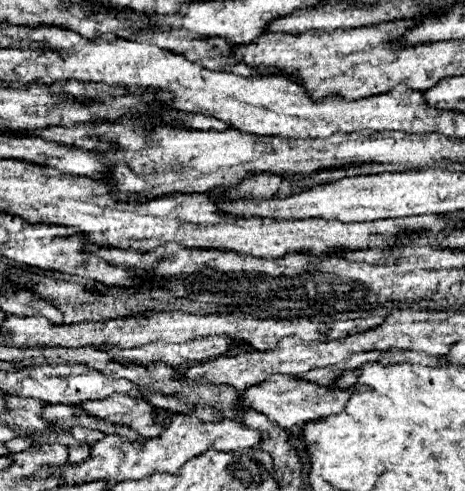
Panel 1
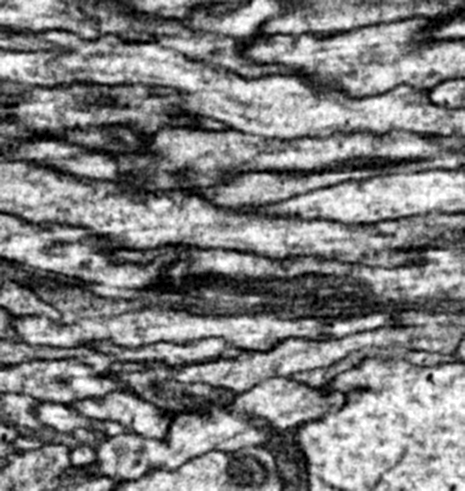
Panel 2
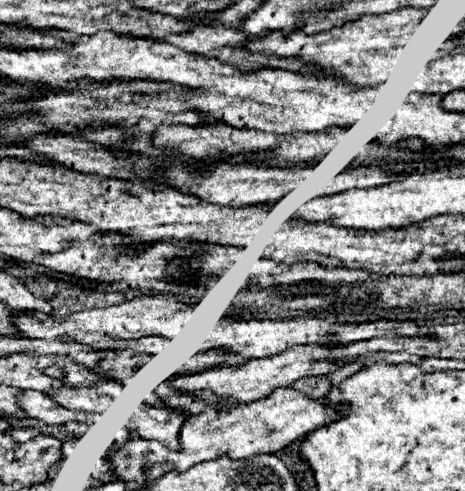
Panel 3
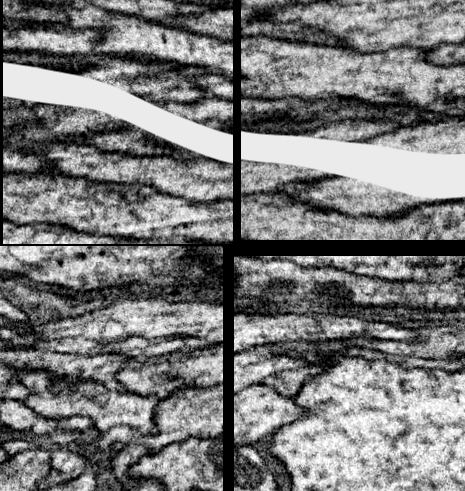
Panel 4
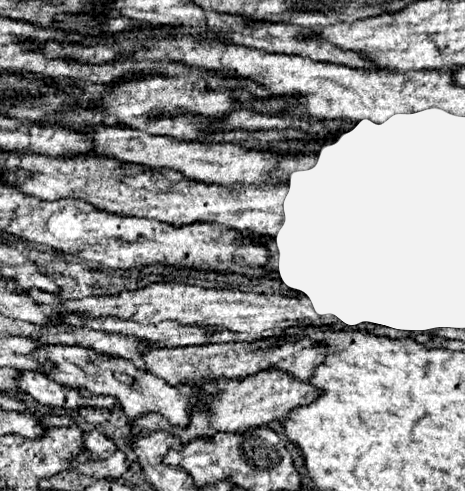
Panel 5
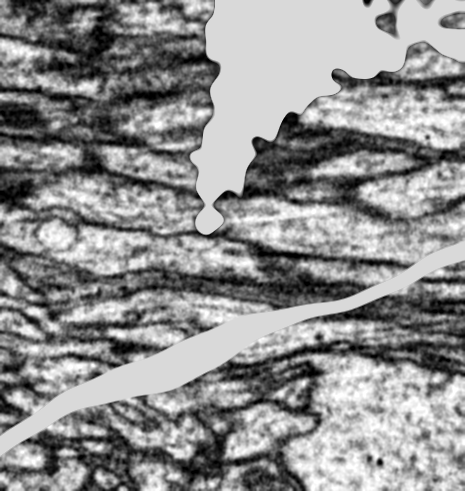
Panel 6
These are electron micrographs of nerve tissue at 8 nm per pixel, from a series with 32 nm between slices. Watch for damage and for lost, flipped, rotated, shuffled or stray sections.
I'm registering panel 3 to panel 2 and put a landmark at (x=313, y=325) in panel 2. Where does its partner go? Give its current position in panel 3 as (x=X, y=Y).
(x=319, y=330)

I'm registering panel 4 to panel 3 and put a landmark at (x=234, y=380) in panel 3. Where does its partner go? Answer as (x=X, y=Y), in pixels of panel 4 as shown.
(x=200, y=362)

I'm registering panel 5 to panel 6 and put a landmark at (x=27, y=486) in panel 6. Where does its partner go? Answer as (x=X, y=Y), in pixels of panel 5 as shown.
(x=27, y=456)

